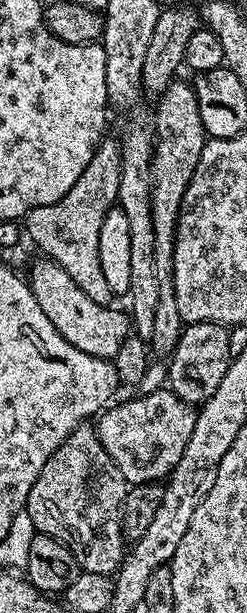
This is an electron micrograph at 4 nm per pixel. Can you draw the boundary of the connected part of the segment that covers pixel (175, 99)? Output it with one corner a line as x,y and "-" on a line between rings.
175,80
158,99
157,126
153,148
153,191
151,192
151,224
155,228
155,276
159,276
159,301
155,308
155,321
151,340
147,343
154,355
168,356
175,352
186,322
179,312
179,300
173,287
173,253
177,239
177,221
187,184
199,164
199,156
207,141
205,125
199,116
198,98
192,85

